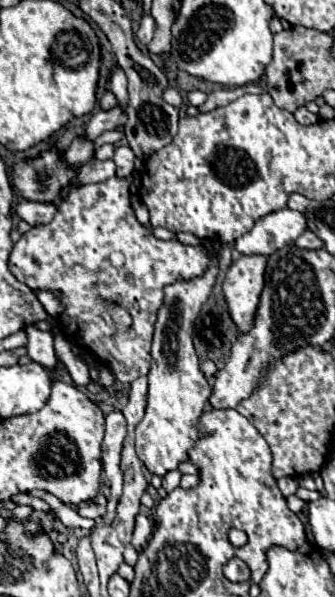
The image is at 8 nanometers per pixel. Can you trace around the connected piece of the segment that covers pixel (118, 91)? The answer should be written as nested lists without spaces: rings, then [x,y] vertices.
[[[115,68],[115,70],[113,70],[111,90],[113,90],[113,94],[117,96],[117,102],[125,108],[125,106],[127,106],[127,78],[125,78],[125,72],[123,72],[121,68]]]

